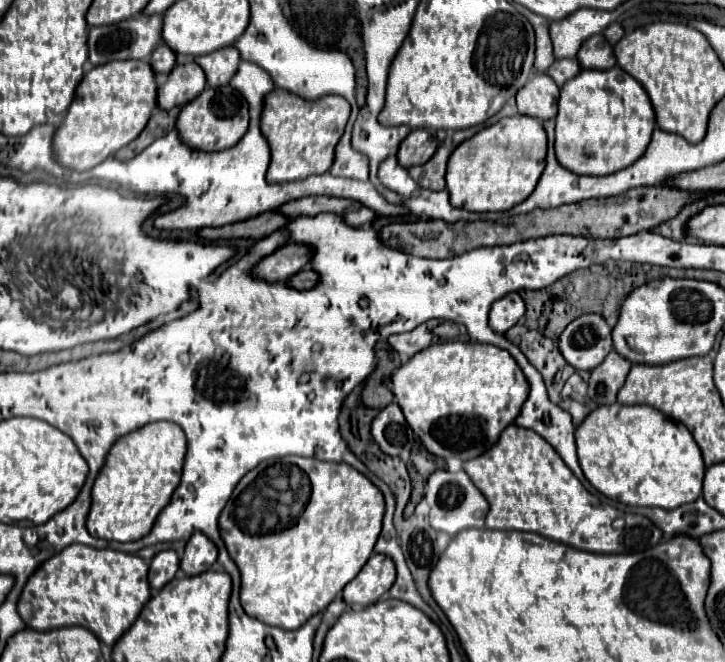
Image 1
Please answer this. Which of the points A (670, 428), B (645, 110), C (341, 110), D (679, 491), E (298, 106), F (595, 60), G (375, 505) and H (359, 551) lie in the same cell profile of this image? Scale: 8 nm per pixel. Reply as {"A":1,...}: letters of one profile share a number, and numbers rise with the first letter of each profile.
{"A":1,"B":2,"C":3,"D":1,"E":3,"F":4,"G":5,"H":5}

